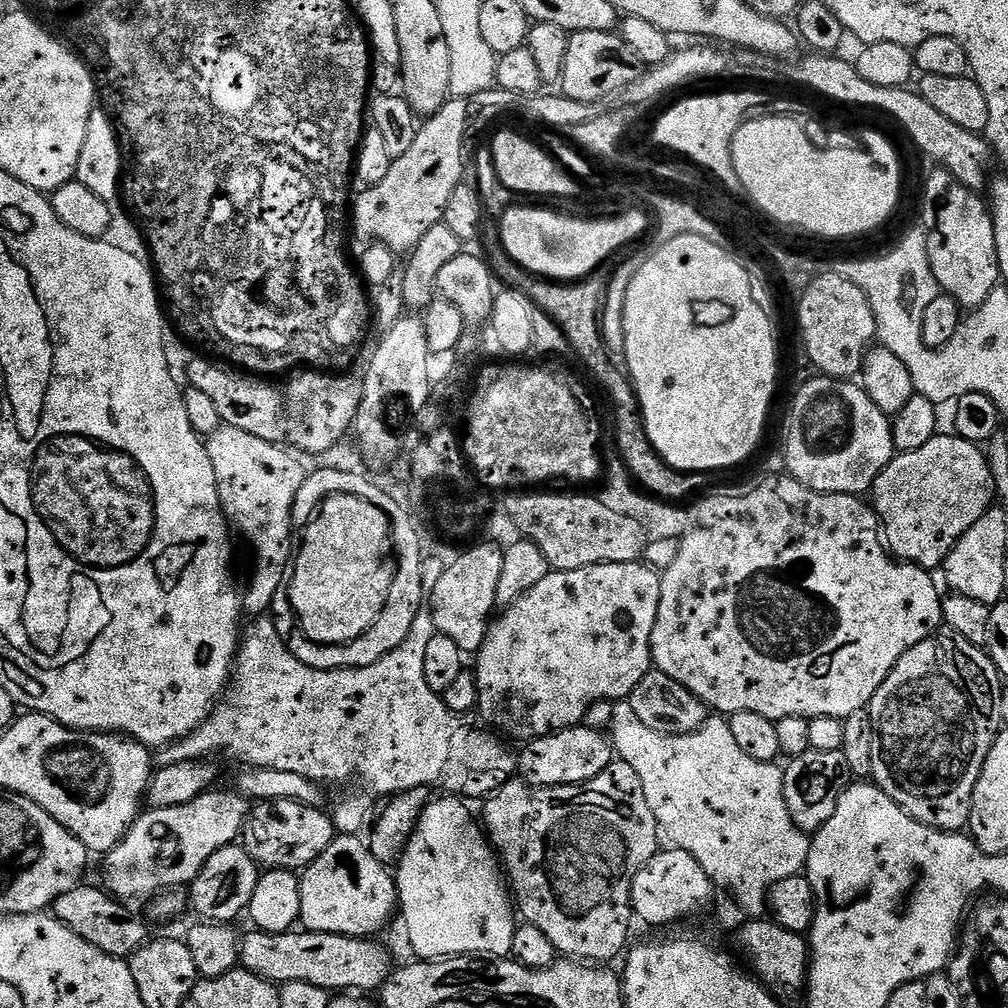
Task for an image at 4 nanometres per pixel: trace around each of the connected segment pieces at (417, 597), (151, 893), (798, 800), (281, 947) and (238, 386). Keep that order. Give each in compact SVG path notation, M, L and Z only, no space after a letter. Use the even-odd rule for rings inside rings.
M422 563L404 564L404 576L394 580L390 586L390 598L386 598L386 606L382 614L378 614L378 622L366 630L358 638L354 638L344 648L312 648L300 632L292 632L292 612L288 612L288 596L282 590L272 603L270 612L276 621L276 629L288 641L288 649L295 654L306 666L321 668L329 672L332 668L365 668L390 654L402 642L406 642L406 634L410 634L410 626L414 626L414 618L422 611L422 603L426 600L424 583L422 582Z
M236 790L216 791L203 792L194 802L182 806L141 811L132 829L103 857L103 887L124 902L148 902L169 890L191 885L202 866L210 862L210 854L241 839L244 823L248 820L250 801L247 796ZM156 852L168 860L176 856L176 864L156 864Z
M809 748L806 754L791 757L787 763L784 768L786 810L790 810L790 818L803 832L814 834L826 823L830 814L834 814L838 798L842 798L853 779L850 762L846 762L844 752Z
M252 930L249 936L245 935L240 941L240 964L247 968L249 972L253 972L256 976L261 976L264 980L270 980L277 986L283 986L290 982L306 982L310 986L318 986L319 988L326 988L329 990L355 990L360 994L368 994L364 992L375 993L377 990L384 987L384 983L388 981L389 976L394 971L394 963L388 957L388 952L380 944L375 944L377 941L372 938L361 938L358 936L343 936L342 934L330 934L329 932L309 932L307 930L289 930L286 932L262 932L259 930Z
M196 358L189 368L188 384L212 399L227 427L254 434L254 438L262 438L262 442L287 446L297 453L309 452L312 456L330 451L347 432L349 435L353 431L362 387L359 375L304 370L296 374L301 376L291 377L293 380L283 392L272 384L259 384L256 381L259 379L243 371L217 363Z

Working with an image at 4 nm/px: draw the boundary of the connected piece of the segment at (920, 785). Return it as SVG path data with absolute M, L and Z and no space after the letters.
M945 631L943 634L937 634L931 636L928 640L918 642L918 646L906 650L906 654L902 654L902 658L898 658L894 670L890 670L886 682L882 682L882 686L878 686L874 698L868 703L867 707L876 731L874 766L872 767L871 779L887 796L894 798L894 802L898 802L898 806L902 806L902 810L906 810L906 814L910 814L918 822L929 824L931 828L940 828L943 832L959 832L968 828L968 819L972 813L974 786L982 774L986 754L990 754L990 746L994 746L994 738L1002 730L1000 707L1002 706L1002 694L1005 689L1000 683L1002 683L1001 674L985 649L966 642L966 638L962 638L958 634Z

